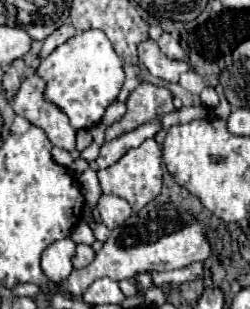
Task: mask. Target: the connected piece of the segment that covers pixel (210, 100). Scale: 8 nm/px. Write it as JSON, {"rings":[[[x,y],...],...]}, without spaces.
{"rings":[[[204,87],[204,91],[200,93],[200,101],[202,101],[202,105],[208,107],[208,109],[218,107],[218,95],[216,95],[216,91],[214,91],[212,87]]]}

